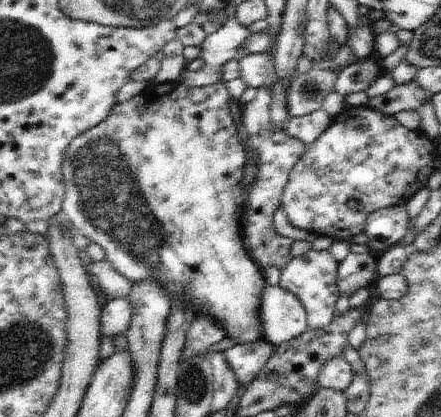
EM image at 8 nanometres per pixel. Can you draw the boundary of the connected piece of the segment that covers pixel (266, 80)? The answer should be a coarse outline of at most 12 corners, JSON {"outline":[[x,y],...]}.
{"outline":[[251,54],[242,61],[242,78],[257,90],[279,83],[276,55]]}

